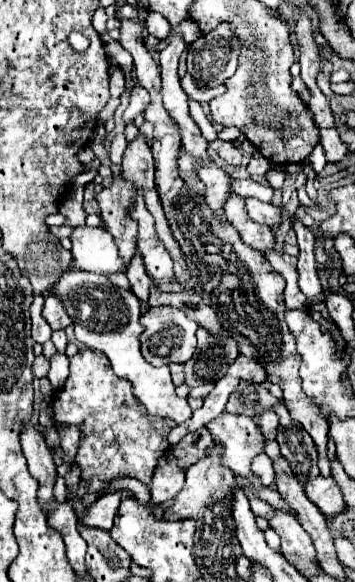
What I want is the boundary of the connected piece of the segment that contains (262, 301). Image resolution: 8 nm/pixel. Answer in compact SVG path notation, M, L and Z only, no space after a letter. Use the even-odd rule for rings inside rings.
M137 19L121 21L121 39L119 43L133 55L137 83L147 89L151 95L151 103L145 109L145 121L155 125L153 135L153 157L155 157L155 185L171 225L173 237L181 245L187 267L191 269L193 289L205 297L205 301L215 309L223 329L237 341L239 353L253 357L265 371L267 381L277 383L283 389L283 403L287 405L291 417L303 425L303 429L313 437L319 451L319 469L321 475L329 475L329 459L327 459L327 431L329 423L319 413L319 405L303 391L299 377L301 355L297 353L297 343L293 333L285 323L285 303L283 289L285 279L273 271L269 263L263 263L263 255L251 251L241 239L239 233L231 225L221 225L211 209L205 203L203 195L191 195L183 187L183 179L177 175L177 157L181 145L179 125L167 113L161 101L161 75L151 51L143 45L143 27Z

